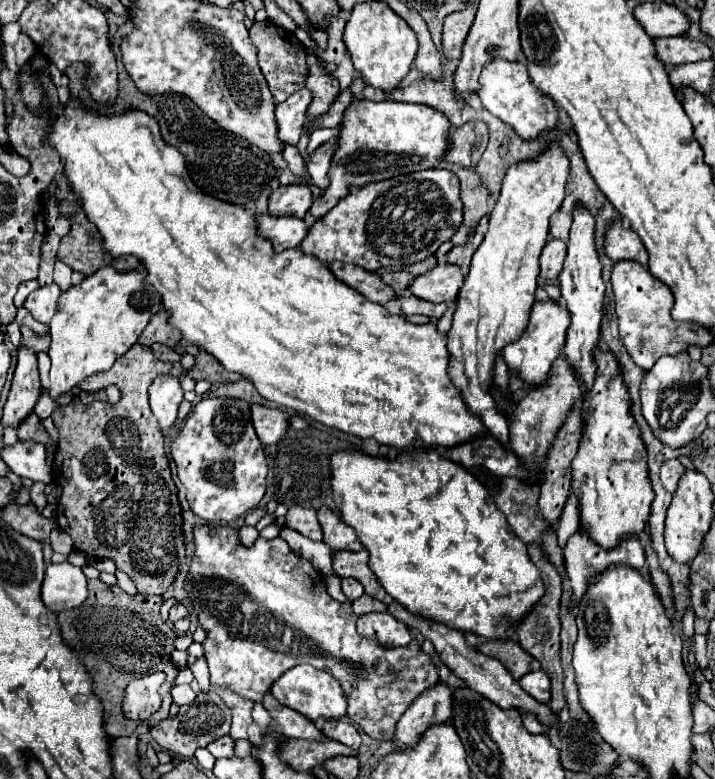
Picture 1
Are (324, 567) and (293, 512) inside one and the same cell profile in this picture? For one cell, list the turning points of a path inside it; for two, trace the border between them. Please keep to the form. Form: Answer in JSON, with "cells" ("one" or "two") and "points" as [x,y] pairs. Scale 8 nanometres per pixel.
{"cells":"two","points":[[285,525],[291,530],[305,535],[308,539],[313,539],[314,541],[322,540]]}

